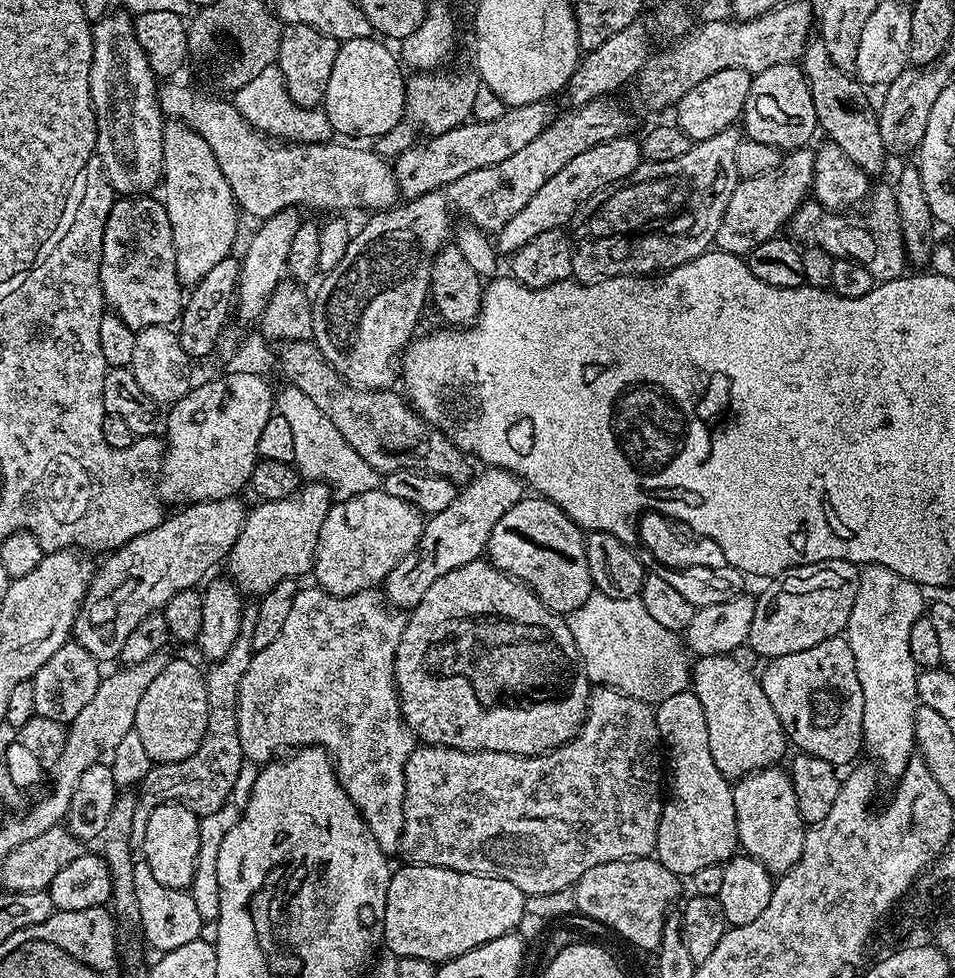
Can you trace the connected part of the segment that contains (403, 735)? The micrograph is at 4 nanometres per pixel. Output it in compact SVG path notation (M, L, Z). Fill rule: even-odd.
M318 586L311 587L301 587L297 591L294 603L290 606L290 615L286 617L286 622L283 624L281 632L278 633L278 638L274 638L274 642L270 642L270 646L253 652L250 667L246 670L246 674L242 674L236 702L238 742L242 744L245 761L252 763L253 760L256 766L263 766L277 759L285 750L295 750L305 746L323 748L331 756L340 785L344 787L346 794L359 810L360 817L366 822L374 842L385 854L392 854L400 847L400 835L404 821L404 767L406 758L410 758L414 747L412 731L406 726L404 715L400 709L400 696L396 693L396 679L394 678L394 658L398 650L398 642L402 638L406 616L403 611L393 610L389 607L383 595L376 590L349 596L335 596L329 592L323 592Z

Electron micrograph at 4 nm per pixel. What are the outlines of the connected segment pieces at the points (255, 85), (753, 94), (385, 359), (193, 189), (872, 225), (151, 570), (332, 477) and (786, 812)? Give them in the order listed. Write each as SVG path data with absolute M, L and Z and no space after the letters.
M275 66L262 70L258 78L246 82L246 86L236 91L234 103L236 109L240 111L240 117L249 126L280 142L323 144L334 132L326 114L319 107L303 108L293 102L284 85L280 69Z
M799 63L770 66L770 70L753 75L750 94L746 94L742 132L747 139L766 142L781 150L805 147L809 143L808 139L817 135L814 98Z
M597 98L588 104L573 107L572 112L557 115L550 127L542 130L534 142L518 150L510 158L498 162L498 166L486 166L482 170L473 170L471 174L462 174L444 192L437 190L420 195L416 199L405 201L389 209L373 213L373 216L360 230L353 233L351 242L342 256L342 262L334 266L319 281L320 289L316 297L311 297L312 335L310 337L316 349L320 351L320 359L328 363L329 369L341 378L351 378L357 385L373 390L388 390L398 380L398 364L402 353L408 347L417 331L416 323L420 320L420 311L429 303L430 270L432 259L451 237L454 223L450 216L449 202L464 215L469 224L476 224L489 234L499 232L500 228L534 198L536 191L543 186L570 158L578 158L586 150L604 144L619 136L629 135L628 116L619 108L612 98Z
M165 119L162 130L162 166L162 201L170 218L170 228L173 230L178 278L181 285L191 286L206 278L207 272L217 262L222 262L222 258L233 255L232 243L236 240L236 216L238 217L236 199L233 198L230 186L218 166L218 158L214 158L214 150L206 146L206 138L202 138L202 134L198 134L180 120Z
M885 183L878 185L877 188L875 185L871 189L872 205L869 206L865 216L841 214L815 202L801 204L790 221L790 229L792 228L793 232L791 235L801 245L826 250L826 254L837 260L853 260L866 266L866 270L870 270L870 274L878 282L898 279L906 272L902 226L898 222L896 189L891 183Z
M227 496L221 500L207 500L197 504L189 504L169 515L154 530L146 530L138 534L130 542L115 549L107 557L104 565L95 569L92 581L80 603L76 621L72 627L75 643L82 645L97 662L116 660L122 646L126 646L126 638L134 631L134 626L142 622L142 618L157 615L178 594L187 588L196 588L199 580L203 581L209 575L208 571L216 563L227 561L234 542L244 525L246 507L236 496Z
M291 386L277 391L274 396L275 411L290 425L294 437L294 467L300 473L301 481L323 482L328 485L336 500L349 500L358 494L366 494L370 490L381 487L381 473L375 472L366 462L366 458L358 455L358 450L338 434L338 426L302 394L302 390Z
M773 766L751 772L730 788L730 810L736 816L736 839L743 855L752 856L773 874L788 872L802 858L806 825L798 814L792 778L783 767Z

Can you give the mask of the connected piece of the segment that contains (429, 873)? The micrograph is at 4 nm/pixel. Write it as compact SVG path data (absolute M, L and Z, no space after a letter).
M404 864L392 873L386 894L386 914L384 915L384 935L382 944L387 951L398 958L426 958L433 962L453 960L466 950L474 950L494 938L502 938L508 932L519 929L520 919L525 919L525 894L502 878L479 876L469 872L455 872L438 866Z

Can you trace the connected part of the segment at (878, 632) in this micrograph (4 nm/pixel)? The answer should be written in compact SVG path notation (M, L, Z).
M865 564L860 568L858 598L854 598L854 610L850 610L846 629L850 654L854 654L854 666L858 670L858 686L862 686L863 751L869 752L875 767L891 778L898 778L904 773L916 752L914 714L918 707L918 669L914 658L910 658L910 626L925 615L926 599L923 594L921 585L910 578L904 578L881 564Z

